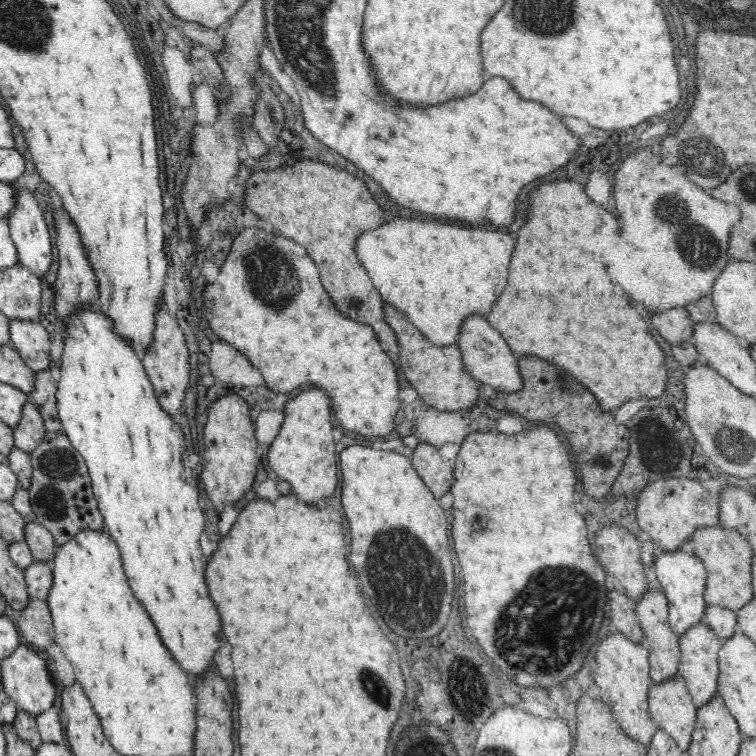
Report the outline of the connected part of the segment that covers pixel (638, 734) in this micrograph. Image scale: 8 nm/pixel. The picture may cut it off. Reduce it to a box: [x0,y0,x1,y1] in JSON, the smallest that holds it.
[592,632,660,747]

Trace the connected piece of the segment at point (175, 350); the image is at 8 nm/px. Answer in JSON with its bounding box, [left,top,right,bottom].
[140,302,192,416]

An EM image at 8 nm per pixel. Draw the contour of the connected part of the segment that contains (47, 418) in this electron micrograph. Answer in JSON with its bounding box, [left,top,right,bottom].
[27,369,63,431]

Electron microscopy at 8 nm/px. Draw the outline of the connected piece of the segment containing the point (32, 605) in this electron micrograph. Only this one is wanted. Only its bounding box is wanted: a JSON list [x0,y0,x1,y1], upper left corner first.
[16,598,55,649]

